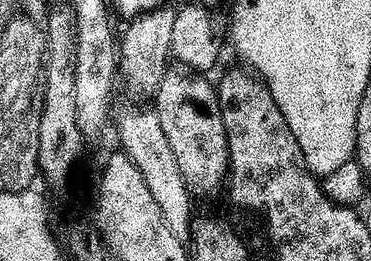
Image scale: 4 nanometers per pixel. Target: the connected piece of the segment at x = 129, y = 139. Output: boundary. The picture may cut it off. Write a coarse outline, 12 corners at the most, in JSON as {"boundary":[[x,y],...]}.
{"boundary":[[155,108],[116,121],[166,227],[184,243],[194,198]]}

